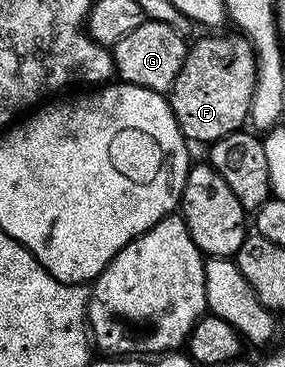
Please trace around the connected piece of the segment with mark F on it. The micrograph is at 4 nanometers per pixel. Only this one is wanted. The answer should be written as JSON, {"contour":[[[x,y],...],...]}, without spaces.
{"contour":[[[211,32],[208,33],[211,34],[208,38],[199,38],[196,42],[190,43],[185,60],[181,64],[181,72],[169,91],[171,111],[175,113],[175,119],[181,128],[183,137],[191,144],[195,142],[210,144],[244,129],[251,113],[251,101],[257,80],[255,49],[251,47],[250,40],[244,38],[242,33],[219,33],[223,32]]]}

